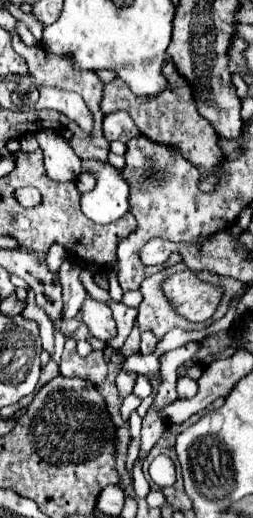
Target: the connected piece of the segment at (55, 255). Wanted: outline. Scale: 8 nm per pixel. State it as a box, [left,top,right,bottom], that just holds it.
[47,243,69,271]

